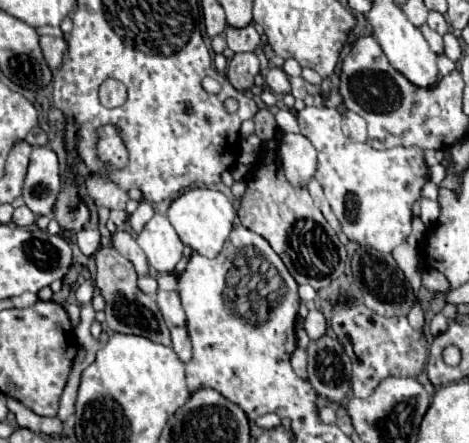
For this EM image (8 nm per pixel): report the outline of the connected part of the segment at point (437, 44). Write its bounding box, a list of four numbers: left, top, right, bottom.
[421,24,443,52]

